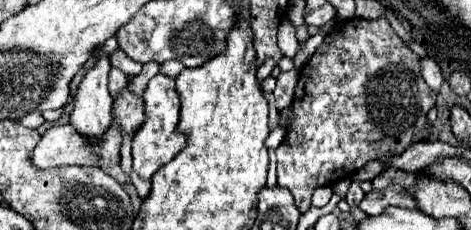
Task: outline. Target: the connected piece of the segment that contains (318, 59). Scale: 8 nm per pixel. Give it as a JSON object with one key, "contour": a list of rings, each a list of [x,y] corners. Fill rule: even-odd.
{"contour":[[[379,16],[375,20],[361,20],[361,18],[351,18],[351,20],[339,20],[333,30],[325,36],[323,44],[317,48],[317,52],[311,56],[311,60],[303,66],[303,70],[299,72],[299,82],[297,82],[297,90],[295,90],[295,100],[291,104],[293,110],[293,120],[289,124],[289,132],[285,134],[283,144],[275,150],[277,154],[277,186],[287,188],[293,198],[295,198],[295,206],[299,208],[301,214],[305,214],[311,208],[311,194],[315,188],[319,186],[333,186],[335,182],[339,182],[341,178],[353,176],[359,168],[363,168],[369,160],[379,158],[381,154],[401,154],[405,152],[409,146],[421,142],[421,140],[429,140],[431,134],[431,124],[427,122],[427,112],[435,106],[435,96],[431,94],[429,86],[423,80],[421,74],[421,58],[395,34],[395,30],[391,28],[389,20],[385,16]]]}

